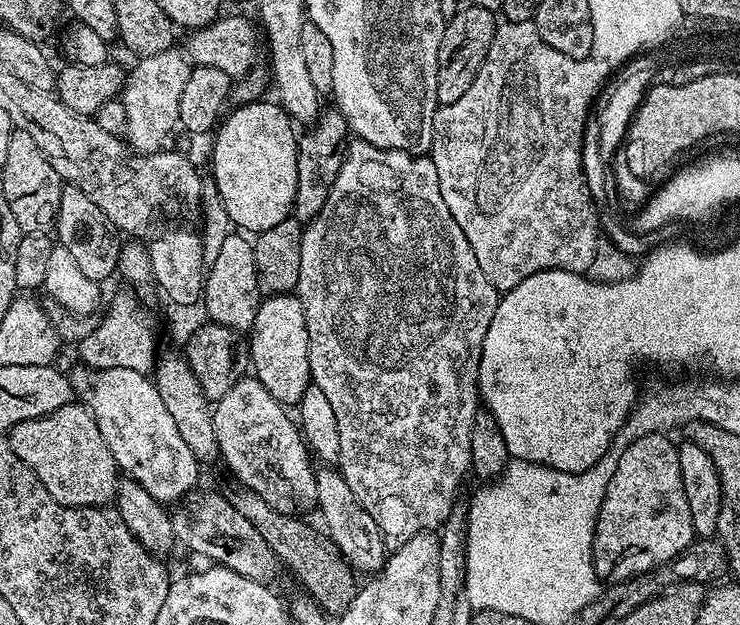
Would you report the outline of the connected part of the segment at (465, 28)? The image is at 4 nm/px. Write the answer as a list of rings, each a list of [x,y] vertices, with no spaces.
[[[471,3],[465,8],[461,7],[453,16],[447,17],[442,34],[442,46],[438,50],[438,94],[436,98],[440,104],[458,102],[458,98],[462,98],[466,90],[470,90],[490,50],[490,42],[494,42],[497,23],[497,13],[482,10]]]

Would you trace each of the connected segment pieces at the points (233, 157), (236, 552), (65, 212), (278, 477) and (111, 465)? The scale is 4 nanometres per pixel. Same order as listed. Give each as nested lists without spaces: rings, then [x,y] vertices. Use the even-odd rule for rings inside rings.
[[[265,100],[233,107],[215,129],[216,141],[212,144],[210,175],[225,204],[224,212],[230,214],[237,229],[248,234],[265,232],[289,219],[298,186],[298,132],[294,121],[278,103],[267,104]]]
[[[204,492],[201,496],[193,495],[191,498],[185,498],[175,505],[174,511],[171,513],[172,529],[179,543],[184,543],[192,552],[197,552],[200,556],[205,556],[205,561],[211,562],[213,565],[221,568],[229,568],[238,574],[242,574],[246,578],[250,578],[259,584],[271,585],[272,579],[282,571],[282,563],[276,556],[274,550],[266,544],[265,539],[254,528],[253,523],[247,518],[242,518],[234,506],[230,504],[224,494],[219,492]]]
[[[65,186],[62,190],[62,202],[54,232],[58,237],[59,247],[70,250],[74,262],[90,279],[104,282],[111,272],[115,273],[119,269],[121,237],[106,218],[106,214],[102,214],[102,210],[94,206],[92,197],[80,188]]]
[[[249,374],[238,382],[220,400],[215,401],[212,417],[214,418],[214,434],[218,434],[220,460],[228,463],[228,468],[241,481],[243,487],[249,488],[268,502],[274,510],[282,514],[303,517],[308,511],[316,508],[318,486],[316,485],[316,468],[310,449],[304,442],[304,437],[297,421],[288,417],[289,409],[279,404],[256,380],[255,375]]]
[[[79,402],[64,404],[45,416],[18,422],[6,433],[10,450],[34,470],[38,482],[46,486],[50,498],[67,508],[98,508],[115,501],[118,469],[98,422]]]

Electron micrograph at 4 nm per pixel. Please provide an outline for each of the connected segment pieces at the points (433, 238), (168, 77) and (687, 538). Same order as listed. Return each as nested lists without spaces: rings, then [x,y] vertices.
[[[356,138],[348,145],[344,151],[344,161],[342,168],[338,170],[338,178],[334,178],[334,186],[330,190],[330,198],[326,198],[326,206],[315,218],[307,221],[304,233],[302,234],[302,250],[300,251],[300,265],[298,266],[298,282],[296,283],[295,295],[299,296],[302,302],[302,310],[306,318],[306,334],[308,335],[308,353],[310,354],[310,370],[312,371],[312,383],[316,384],[320,390],[326,393],[326,398],[330,401],[330,406],[334,409],[334,419],[338,422],[338,446],[340,447],[340,458],[338,467],[340,473],[346,478],[346,486],[354,490],[354,498],[366,506],[366,511],[374,522],[378,522],[378,530],[384,539],[384,547],[388,550],[394,550],[419,532],[431,532],[439,529],[446,522],[447,515],[450,514],[451,507],[458,499],[456,491],[460,488],[460,483],[464,480],[464,475],[469,475],[472,466],[472,455],[470,454],[470,434],[474,426],[474,418],[478,411],[478,397],[480,395],[480,383],[478,382],[478,366],[482,358],[482,342],[486,338],[486,330],[490,330],[490,318],[494,318],[494,310],[498,310],[498,302],[501,293],[482,274],[482,266],[478,266],[478,258],[474,258],[474,250],[470,250],[470,242],[466,242],[466,234],[462,234],[462,226],[454,222],[454,214],[446,210],[446,202],[442,202],[442,190],[438,186],[438,170],[434,170],[434,162],[431,155],[411,156],[409,152],[402,150],[390,150],[389,148],[379,148],[370,142]]]
[[[179,47],[162,50],[162,54],[141,56],[135,63],[132,72],[130,68],[127,73],[122,93],[126,106],[126,144],[133,153],[157,152],[169,143],[168,135],[177,131],[180,122],[178,102],[182,102],[182,90],[193,65]]]
[[[659,431],[647,432],[638,442],[632,442],[622,450],[618,458],[618,466],[614,466],[614,475],[610,477],[610,486],[606,486],[606,498],[602,498],[602,510],[598,510],[596,529],[594,530],[594,546],[592,547],[592,561],[596,567],[596,574],[601,581],[608,584],[620,583],[626,579],[634,579],[636,575],[646,574],[647,571],[654,571],[655,568],[670,564],[679,558],[693,544],[696,531],[690,522],[690,506],[686,502],[686,490],[682,490],[682,466],[678,462],[678,448],[674,443],[667,440],[667,435]]]

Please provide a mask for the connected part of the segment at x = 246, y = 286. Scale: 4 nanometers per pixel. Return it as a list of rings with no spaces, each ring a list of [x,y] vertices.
[[[233,234],[222,238],[222,247],[218,258],[214,258],[214,266],[206,269],[202,308],[208,311],[207,319],[211,323],[232,328],[235,332],[247,333],[254,327],[254,318],[258,314],[261,299],[253,241],[244,234]]]

